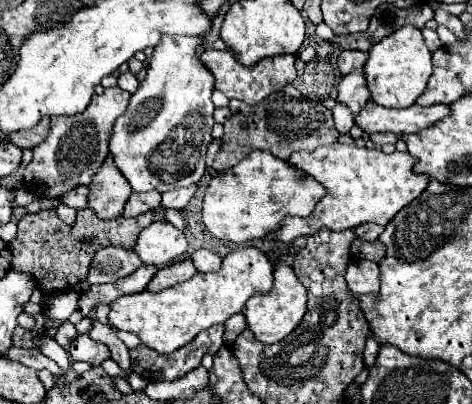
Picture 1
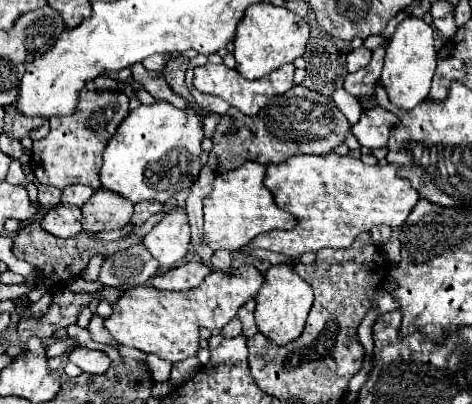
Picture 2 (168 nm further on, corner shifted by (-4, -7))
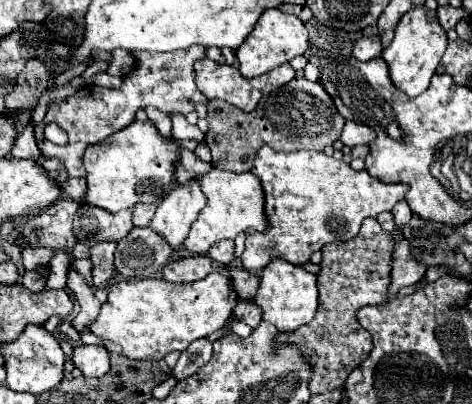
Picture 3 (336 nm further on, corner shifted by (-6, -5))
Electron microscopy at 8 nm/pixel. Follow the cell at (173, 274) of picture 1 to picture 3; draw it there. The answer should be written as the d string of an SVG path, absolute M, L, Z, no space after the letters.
M194 255L168 263L162 277L170 283L192 283L204 279L208 273L212 273L212 259L208 255Z

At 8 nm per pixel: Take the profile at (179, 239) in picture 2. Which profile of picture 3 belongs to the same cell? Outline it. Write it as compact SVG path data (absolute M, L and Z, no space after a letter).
M198 181L178 185L172 193L168 193L168 197L160 201L156 215L150 221L150 229L162 235L172 249L180 249L188 237L192 223L204 207L204 201L206 197L200 191Z

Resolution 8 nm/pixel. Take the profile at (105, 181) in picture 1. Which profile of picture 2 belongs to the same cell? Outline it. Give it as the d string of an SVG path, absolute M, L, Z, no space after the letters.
M98 189L86 205L82 205L82 227L88 233L100 231L114 231L122 229L130 223L134 213L134 205L128 199Z

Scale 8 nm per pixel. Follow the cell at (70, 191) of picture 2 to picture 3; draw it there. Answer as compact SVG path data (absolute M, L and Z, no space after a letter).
M66 179L64 183L62 183L62 189L64 189L64 193L70 197L70 199L74 199L76 203L84 203L84 195L86 195L86 179Z

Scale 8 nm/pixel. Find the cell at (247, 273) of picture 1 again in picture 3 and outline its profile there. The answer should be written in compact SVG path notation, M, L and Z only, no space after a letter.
M210 273L196 283L168 283L164 279L142 279L114 283L100 317L90 331L102 339L110 353L122 353L132 359L164 359L172 351L184 351L192 341L222 329L238 303L230 277Z

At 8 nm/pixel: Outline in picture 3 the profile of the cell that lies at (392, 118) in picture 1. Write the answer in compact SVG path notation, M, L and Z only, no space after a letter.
M346 121L344 125L344 131L342 131L342 137L340 141L348 147L356 147L356 145L362 145L362 143L372 143L376 139L376 131L364 123L356 123L356 121Z

